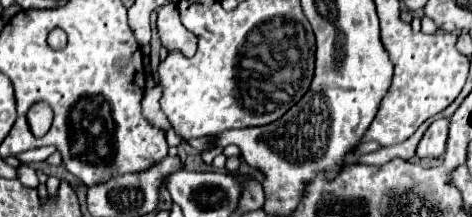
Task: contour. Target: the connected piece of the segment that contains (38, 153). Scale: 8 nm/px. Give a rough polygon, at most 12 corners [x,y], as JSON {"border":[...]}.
{"border":[[54,146],[34,148],[18,154],[16,158],[24,164],[46,160]]}

